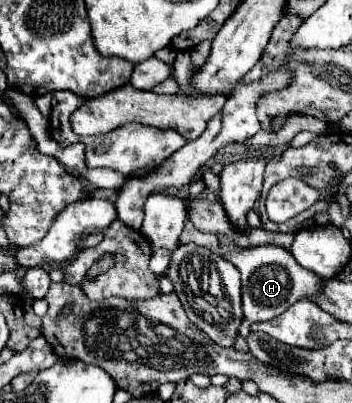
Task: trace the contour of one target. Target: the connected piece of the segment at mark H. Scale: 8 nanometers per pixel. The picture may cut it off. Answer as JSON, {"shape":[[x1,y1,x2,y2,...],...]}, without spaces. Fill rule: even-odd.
{"shape":[[219,235,219,247,225,255,227,261,231,261,239,273,241,273,241,285,243,285,243,311,245,311,245,319,241,325,239,335,247,337,249,335,249,325,257,323,257,321,267,321,267,319,275,319,281,313,285,313,293,303,301,301,301,299,309,299,321,293,321,283,323,279,301,267,293,255,277,245,259,245,259,247,239,247,235,245,235,241,227,235]]}

